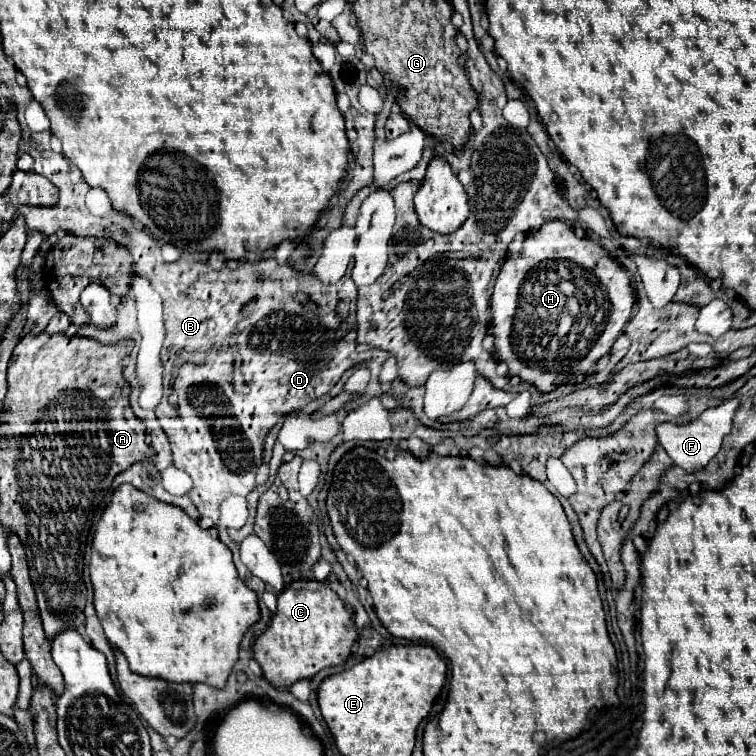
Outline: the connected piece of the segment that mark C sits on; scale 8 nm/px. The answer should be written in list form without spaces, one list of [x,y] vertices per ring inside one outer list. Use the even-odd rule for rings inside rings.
[[[298,579],[278,593],[278,609],[266,631],[256,639],[252,651],[266,681],[274,687],[288,689],[294,681],[310,679],[324,667],[342,665],[348,659],[356,637],[354,621],[340,597],[326,583]]]

